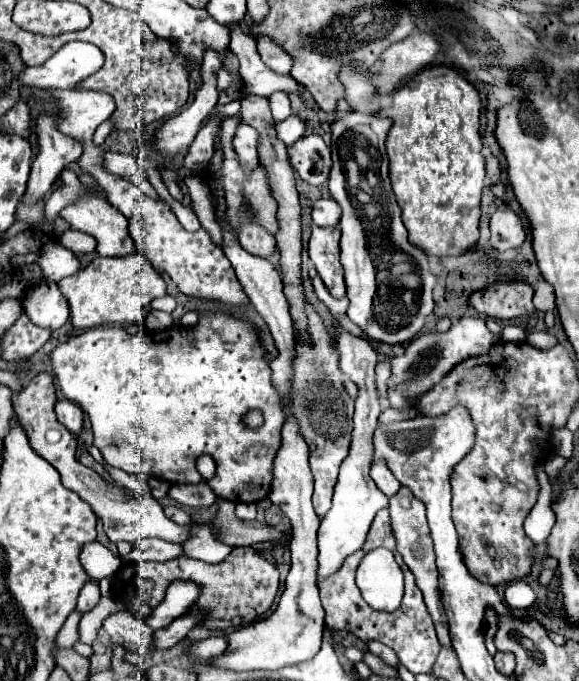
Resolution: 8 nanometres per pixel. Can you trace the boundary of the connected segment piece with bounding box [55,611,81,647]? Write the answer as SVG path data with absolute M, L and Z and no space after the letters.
M73 611L69 617L67 617L67 621L65 621L65 625L61 627L61 631L57 633L57 645L59 647L73 647L75 645L75 641L77 641L77 625L79 625L79 619L81 619L81 615L77 613L77 611Z

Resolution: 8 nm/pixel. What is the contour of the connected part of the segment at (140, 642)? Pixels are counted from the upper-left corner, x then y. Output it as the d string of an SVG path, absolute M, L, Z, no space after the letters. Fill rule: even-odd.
M131 611L113 613L103 621L103 629L129 651L135 651L139 655L147 655L151 647L151 629L137 619Z

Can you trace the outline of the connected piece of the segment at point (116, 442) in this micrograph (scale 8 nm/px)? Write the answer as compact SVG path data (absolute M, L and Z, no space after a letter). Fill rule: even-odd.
M209 313L209 315L201 317L195 327L169 327L165 331L143 331L139 335L129 335L121 327L95 327L95 329L89 329L89 331L77 335L77 337L71 337L69 343L61 343L51 353L51 361L53 361L55 379L61 387L61 391L65 393L65 397L69 401L77 403L89 415L89 421L93 425L93 435L95 435L93 445L101 451L101 455L105 457L105 461L111 467L117 467L117 469L123 469L123 471L135 473L135 475L149 475L149 477L153 475L153 477L169 481L169 483L199 483L199 481L205 481L205 479L197 471L195 461L201 455L211 455L215 459L217 471L211 479L207 479L207 485L213 489L213 493L217 497L231 499L231 501L235 501L235 499L257 499L257 501L261 501L261 499L267 497L269 485L271 485L271 479L273 479L271 467L273 467L275 453L281 445L281 427L283 427L285 419L283 419L283 411L279 411L281 401L279 401L279 397L277 397L277 393L271 385L269 363L263 359L263 349L259 347L257 333L255 333L253 325L249 325L247 321L233 319L225 313ZM249 409L261 409L267 425L263 423L263 427L259 427L259 429L245 427L241 417Z

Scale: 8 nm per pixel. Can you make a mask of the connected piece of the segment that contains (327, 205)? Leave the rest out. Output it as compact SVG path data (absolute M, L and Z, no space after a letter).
M319 199L313 205L311 217L313 217L313 223L319 227L333 227L339 223L339 217L341 217L339 203L335 199Z

